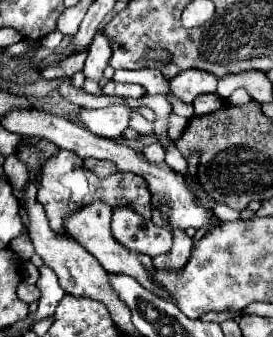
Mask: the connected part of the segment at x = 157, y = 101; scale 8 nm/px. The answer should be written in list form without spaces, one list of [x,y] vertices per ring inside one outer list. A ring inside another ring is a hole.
[[[145,96],[136,99],[125,98],[131,108],[135,108],[135,104],[141,102],[141,106],[147,106],[151,108],[155,114],[157,114],[157,120],[153,122],[155,124],[155,132],[157,132],[157,138],[165,138],[167,132],[165,132],[165,122],[167,122],[167,116],[171,116],[171,108],[169,108],[169,100],[165,96]]]

